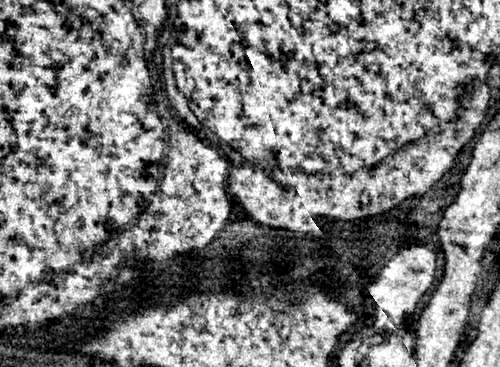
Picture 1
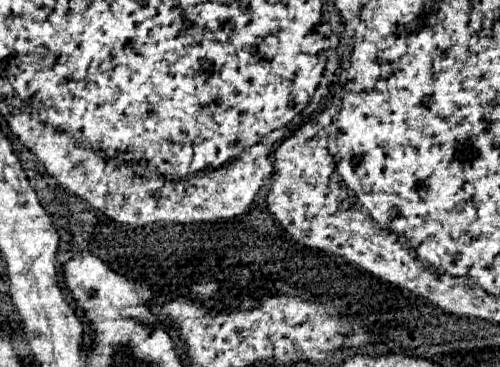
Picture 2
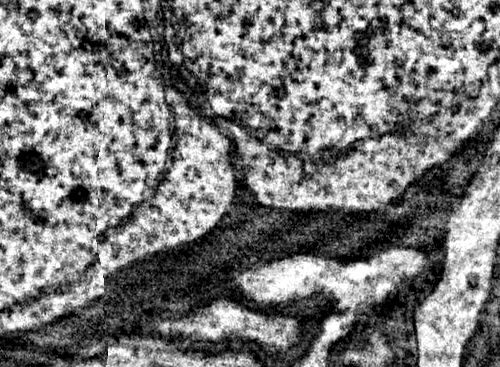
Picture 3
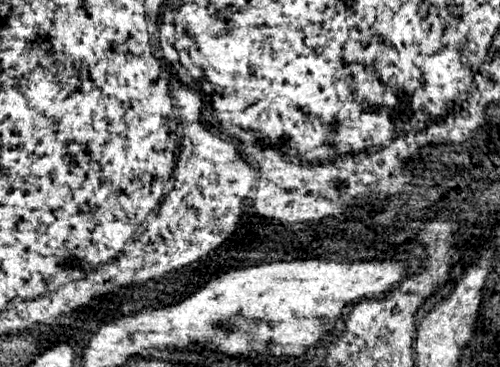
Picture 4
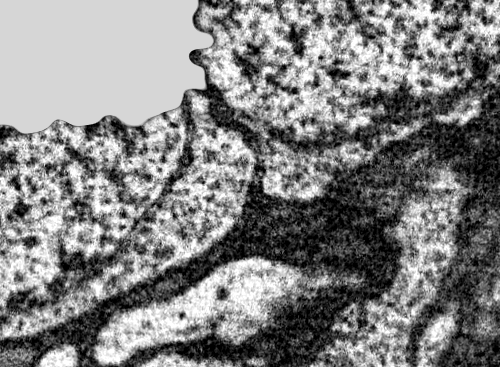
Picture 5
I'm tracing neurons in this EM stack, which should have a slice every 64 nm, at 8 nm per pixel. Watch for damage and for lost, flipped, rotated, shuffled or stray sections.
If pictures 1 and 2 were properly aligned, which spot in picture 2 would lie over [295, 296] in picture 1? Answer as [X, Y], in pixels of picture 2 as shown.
[208, 286]

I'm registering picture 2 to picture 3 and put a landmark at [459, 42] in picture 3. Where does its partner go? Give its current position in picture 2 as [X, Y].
[41, 51]

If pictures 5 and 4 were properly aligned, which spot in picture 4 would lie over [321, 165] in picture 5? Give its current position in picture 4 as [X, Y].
[323, 175]

